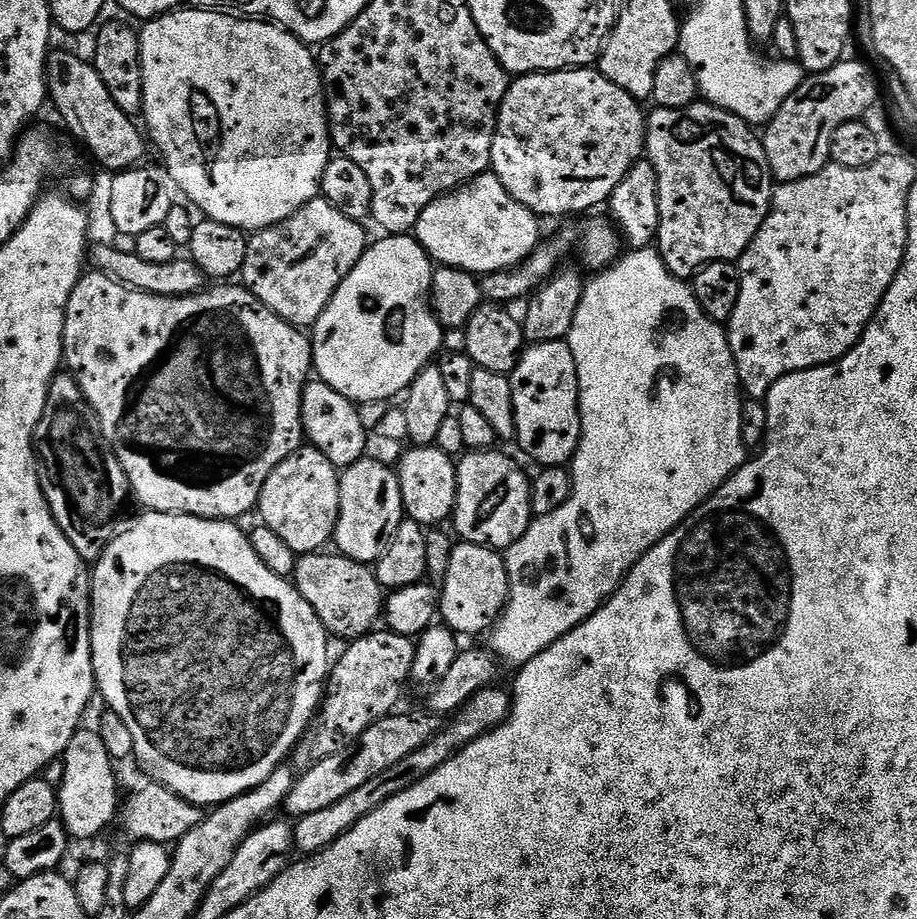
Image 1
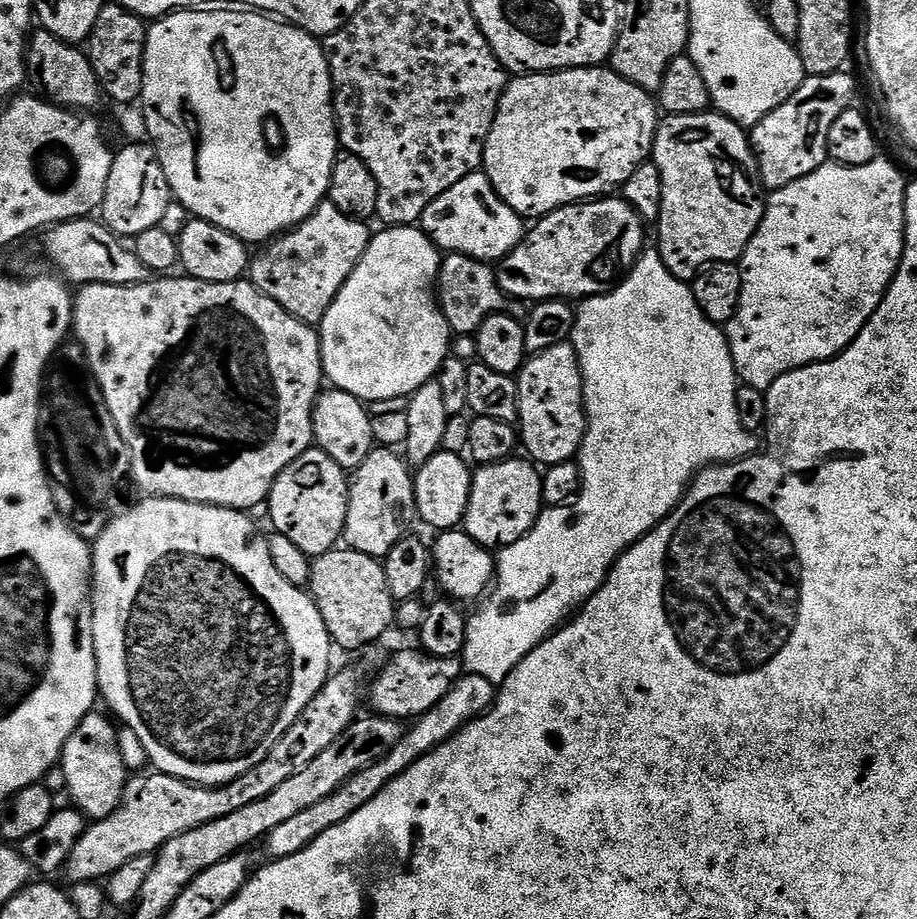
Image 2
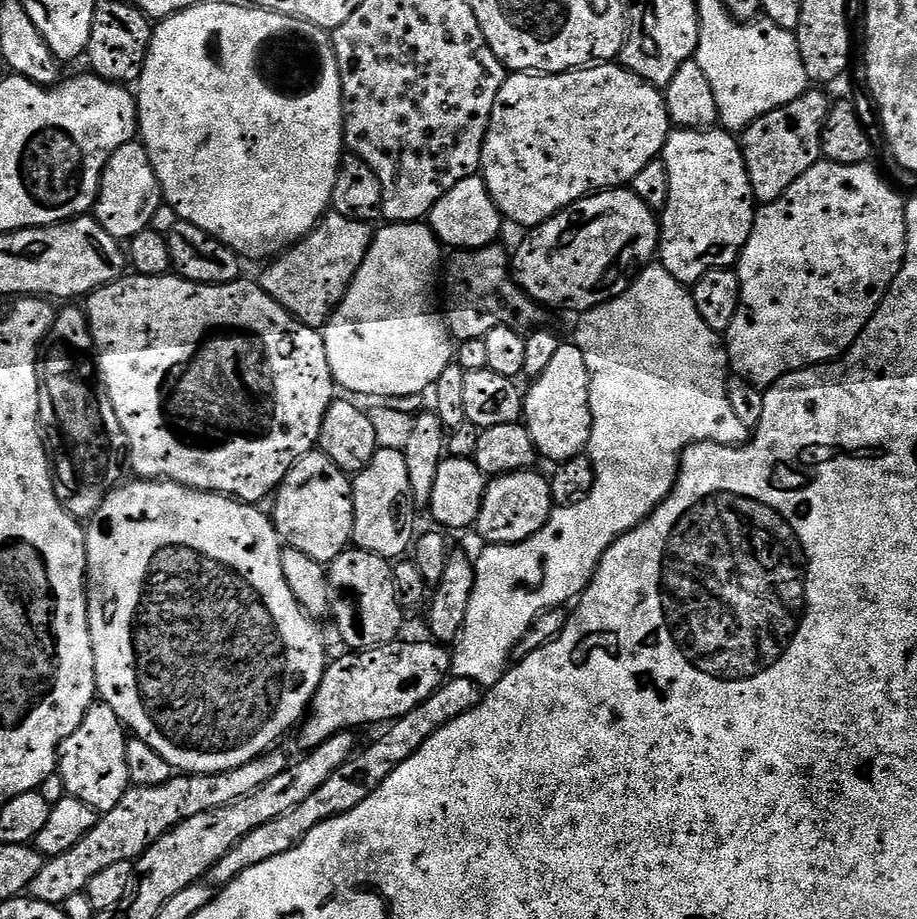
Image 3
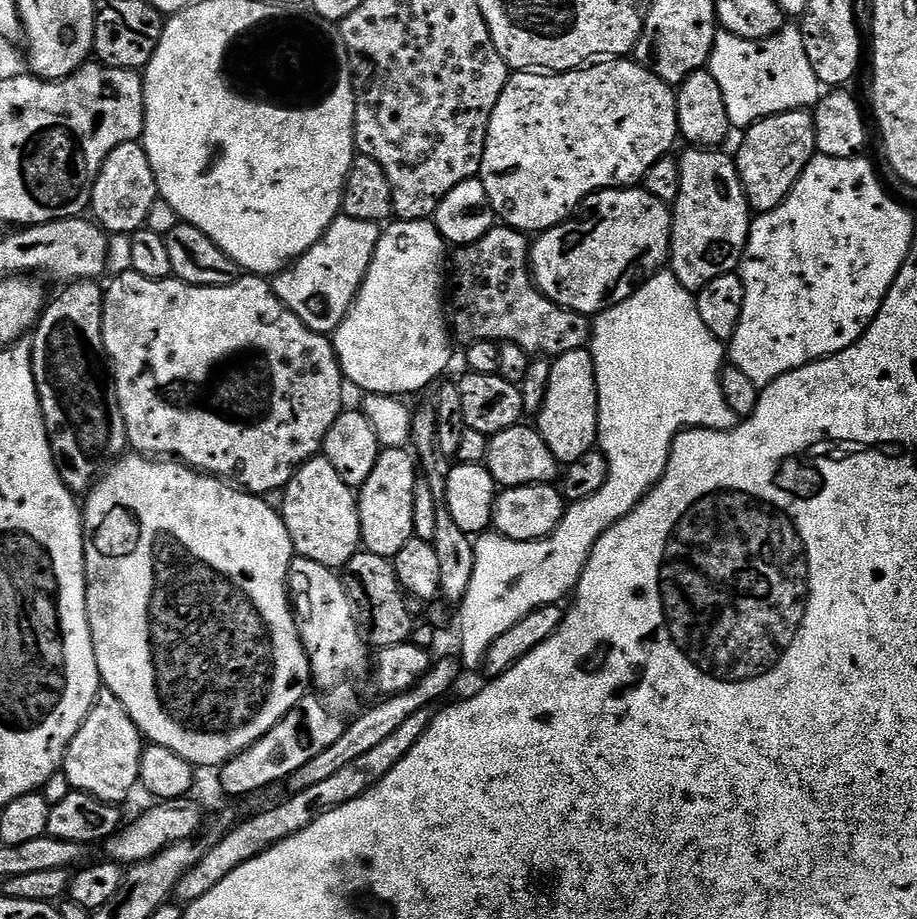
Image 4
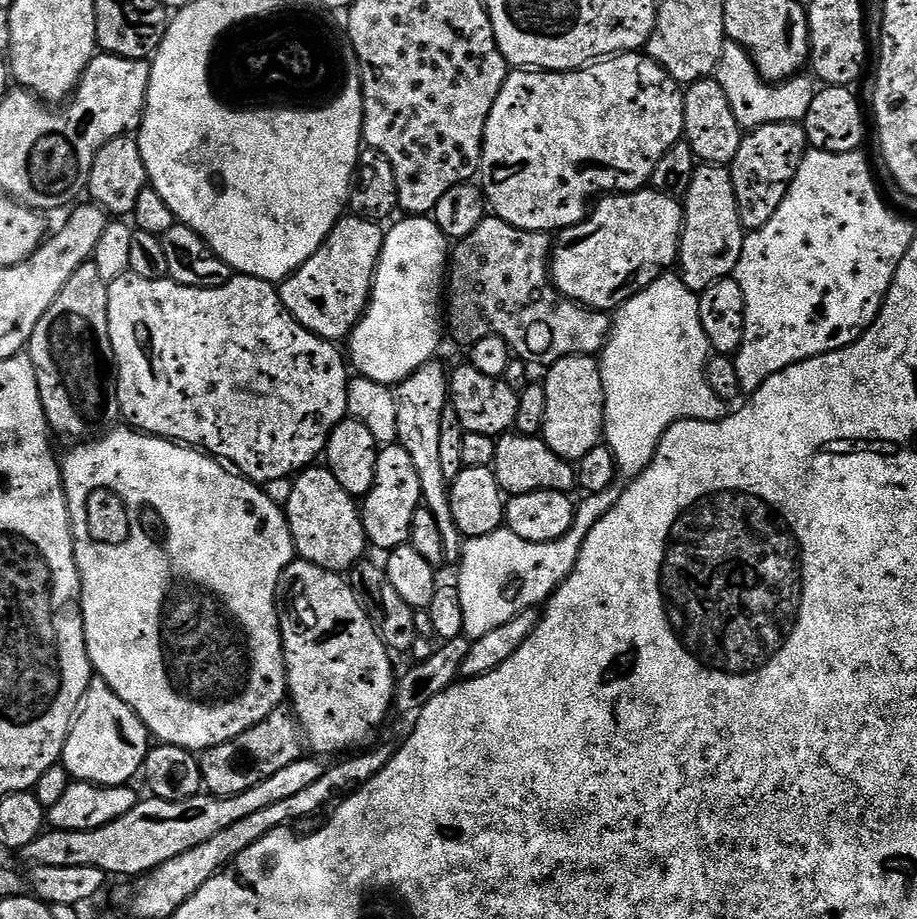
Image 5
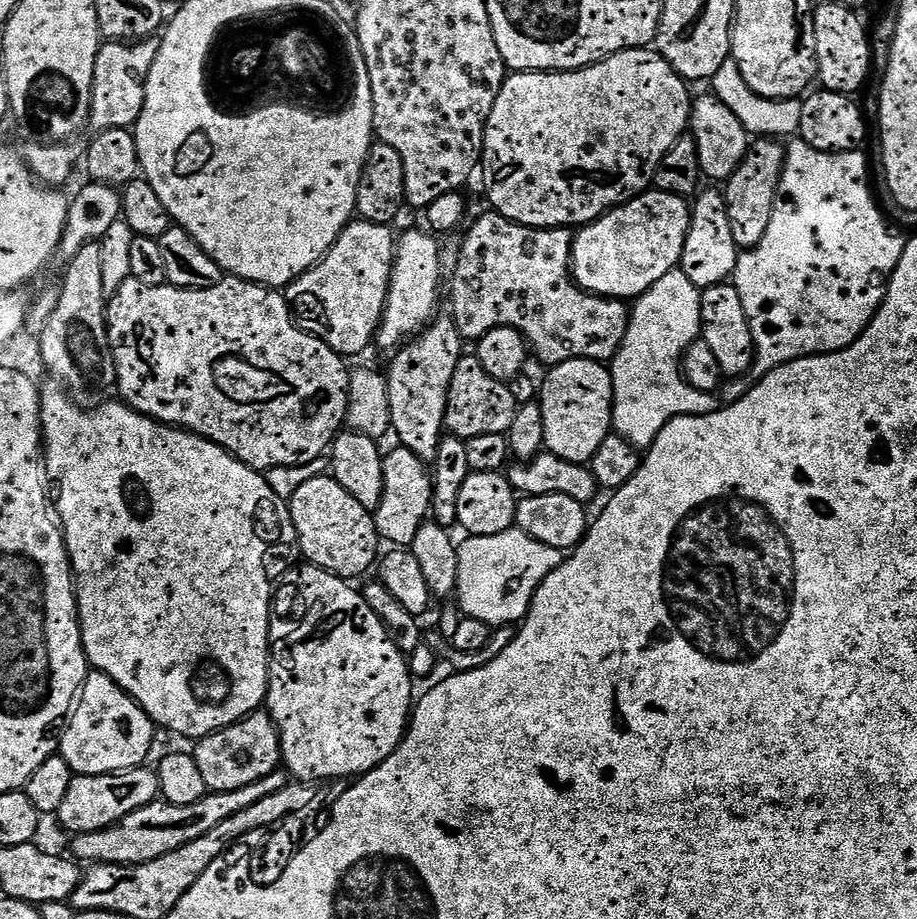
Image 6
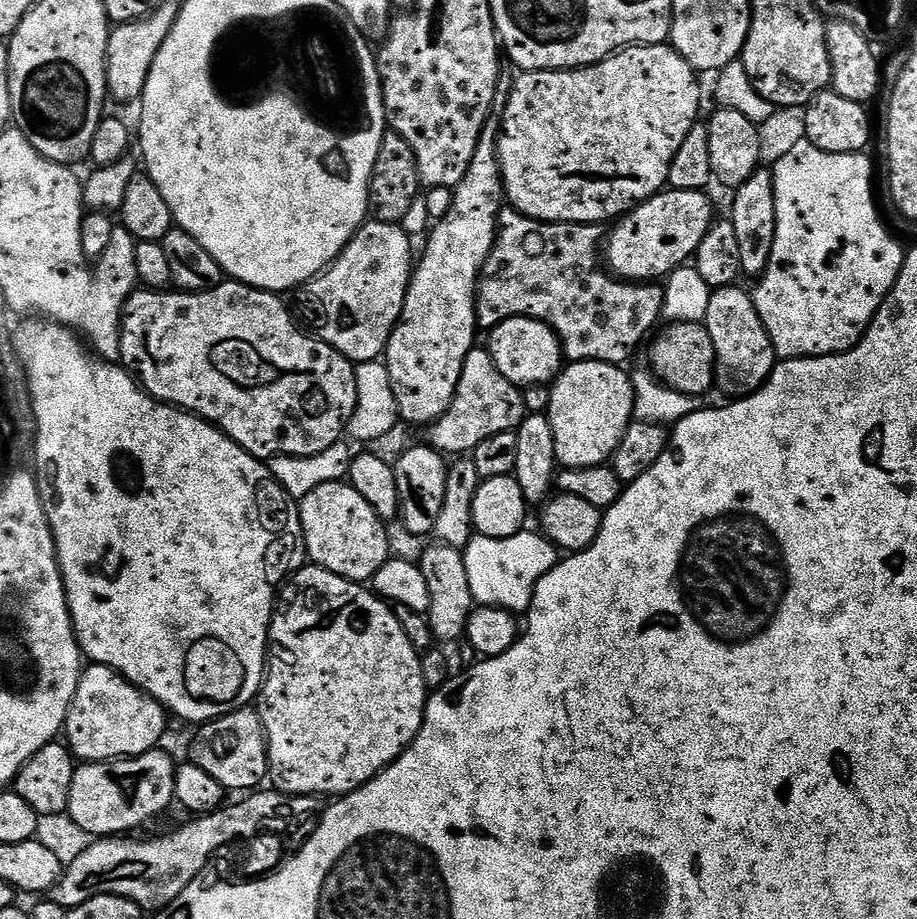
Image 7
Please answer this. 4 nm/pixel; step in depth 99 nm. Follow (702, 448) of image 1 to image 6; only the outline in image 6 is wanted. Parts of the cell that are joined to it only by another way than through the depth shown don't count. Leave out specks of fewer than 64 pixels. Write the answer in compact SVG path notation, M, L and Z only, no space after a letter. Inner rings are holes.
M673 270L654 286L650 286L644 295L635 301L631 307L628 330L622 346L616 352L616 357L610 361L612 374L612 426L615 435L626 438L634 447L647 450L658 438L658 434L674 418L679 416L708 416L715 412L718 407L718 400L711 392L694 390L684 378L682 361L686 350L695 342L701 339L702 329L702 306L700 305L701 289L686 278L686 274L679 270ZM515 526L502 534L468 536L465 541L465 544L461 543L458 548L458 582L456 583L456 592L458 597L460 596L458 607L465 617L481 620L490 626L512 626L523 621L528 615L540 583L566 559L561 549L546 546Z

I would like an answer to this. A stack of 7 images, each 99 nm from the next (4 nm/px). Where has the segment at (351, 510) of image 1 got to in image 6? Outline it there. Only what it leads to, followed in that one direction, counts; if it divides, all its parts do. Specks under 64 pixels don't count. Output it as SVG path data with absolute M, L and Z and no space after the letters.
M396 446L392 453L384 456L384 494L382 502L374 510L376 532L380 535L381 541L390 543L392 546L410 546L418 534L418 530L429 519L432 511L432 490L434 487L433 477L430 475L430 468L425 461L415 456L409 448Z

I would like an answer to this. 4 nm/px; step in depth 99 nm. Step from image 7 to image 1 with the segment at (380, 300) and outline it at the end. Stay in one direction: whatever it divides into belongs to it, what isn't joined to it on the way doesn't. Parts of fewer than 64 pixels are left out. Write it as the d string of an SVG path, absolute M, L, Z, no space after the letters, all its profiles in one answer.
M323 198L306 202L306 206L299 208L290 218L248 236L242 273L243 287L253 292L271 312L281 316L287 324L295 324L301 330L311 329L326 310L330 298L334 298L338 286L347 278L350 270L354 270L368 247L370 237L364 233L364 227L361 221L346 218L346 214L341 214Z

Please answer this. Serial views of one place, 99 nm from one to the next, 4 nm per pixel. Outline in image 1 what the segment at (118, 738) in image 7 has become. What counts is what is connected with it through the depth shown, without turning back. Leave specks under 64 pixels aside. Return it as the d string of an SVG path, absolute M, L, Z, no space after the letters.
M81 730L70 738L68 749L63 754L64 777L58 789L58 816L65 830L73 841L92 840L99 832L108 828L108 823L118 816L118 800L116 804L116 768L117 765L110 758L106 746L102 743L99 731Z

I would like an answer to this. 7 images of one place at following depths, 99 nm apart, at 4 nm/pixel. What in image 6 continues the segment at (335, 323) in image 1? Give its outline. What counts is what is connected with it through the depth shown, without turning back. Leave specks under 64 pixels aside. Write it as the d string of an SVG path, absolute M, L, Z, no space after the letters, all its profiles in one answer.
M415 230L399 237L396 262L392 266L392 281L388 287L388 302L384 307L384 318L380 322L378 333L378 344L384 348L399 349L405 342L423 332L437 315L436 299L440 296L440 248L436 245L437 237L424 232Z

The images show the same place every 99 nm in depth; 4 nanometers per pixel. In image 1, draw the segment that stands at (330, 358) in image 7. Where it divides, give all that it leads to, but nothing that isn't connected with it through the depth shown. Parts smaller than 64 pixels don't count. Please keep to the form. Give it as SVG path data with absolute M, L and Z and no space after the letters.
M88 270L81 275L70 294L64 319L64 359L67 371L75 376L82 394L96 411L100 435L116 455L116 461L128 479L131 495L136 496L149 512L169 512L179 516L200 516L203 520L239 521L260 503L262 486L266 478L290 453L301 447L304 423L300 420L300 407L304 387L313 375L312 346L309 337L295 324L287 324L278 314L270 311L260 299L243 286L212 286L193 296L155 296L119 284L106 274Z

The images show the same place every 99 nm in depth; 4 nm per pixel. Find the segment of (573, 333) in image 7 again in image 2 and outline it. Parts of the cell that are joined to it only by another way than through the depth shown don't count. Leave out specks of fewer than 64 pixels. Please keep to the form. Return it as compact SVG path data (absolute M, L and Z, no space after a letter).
M453 252L445 255L440 262L438 303L453 333L466 336L475 333L488 316L505 311L510 300L500 289L495 267L491 263Z

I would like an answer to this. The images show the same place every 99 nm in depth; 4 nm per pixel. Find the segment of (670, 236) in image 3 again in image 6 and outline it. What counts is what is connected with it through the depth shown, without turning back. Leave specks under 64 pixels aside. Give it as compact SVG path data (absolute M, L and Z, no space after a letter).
M720 190L703 192L695 197L691 205L692 225L678 265L679 271L684 272L686 278L690 278L690 282L694 282L694 286L701 290L725 283L736 271L738 255L734 230L730 228L730 215L727 214L725 193Z

